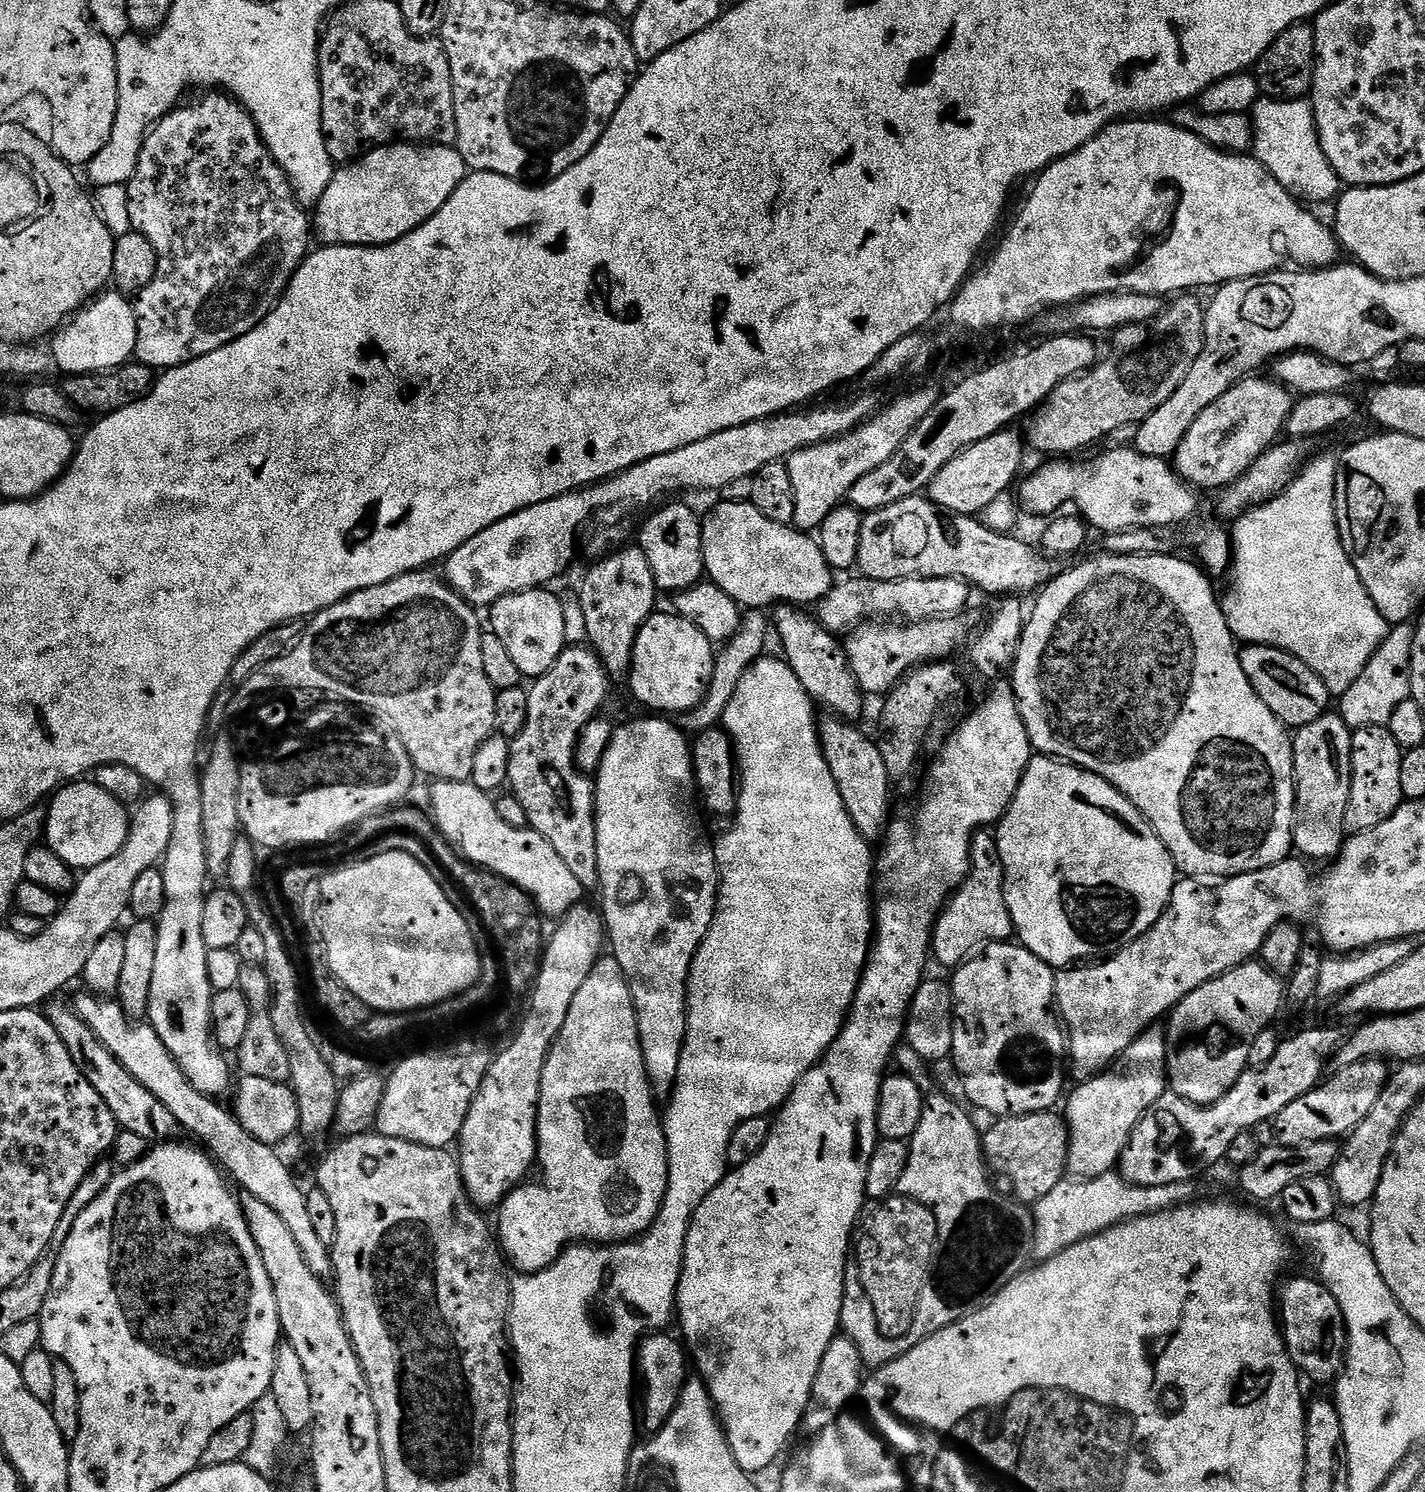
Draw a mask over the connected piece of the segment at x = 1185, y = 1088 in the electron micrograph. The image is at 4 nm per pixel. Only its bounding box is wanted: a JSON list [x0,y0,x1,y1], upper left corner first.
[1166,962,1285,1104]

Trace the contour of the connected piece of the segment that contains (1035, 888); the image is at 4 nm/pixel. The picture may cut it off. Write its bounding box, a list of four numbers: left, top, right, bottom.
[995,755,1178,970]

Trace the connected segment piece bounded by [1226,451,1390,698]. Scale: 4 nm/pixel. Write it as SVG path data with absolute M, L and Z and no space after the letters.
M1335 451L1313 455L1286 491L1251 508L1231 525L1232 601L1226 604L1228 625L1241 645L1265 644L1302 658L1336 698L1354 686L1374 650L1388 637L1390 627L1378 606L1374 606L1366 586L1362 586L1362 578L1358 578L1358 570L1354 570L1354 562L1346 554L1340 537L1336 521L1337 467Z

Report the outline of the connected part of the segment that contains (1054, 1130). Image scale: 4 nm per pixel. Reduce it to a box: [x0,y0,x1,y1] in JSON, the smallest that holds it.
[983,1111,1068,1206]

